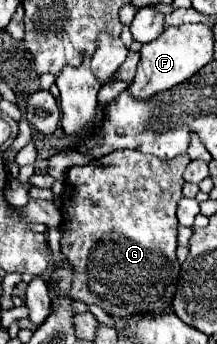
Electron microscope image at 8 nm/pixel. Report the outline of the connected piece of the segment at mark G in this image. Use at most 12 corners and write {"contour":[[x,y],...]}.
{"contour":[[189,154],[67,170],[69,298],[173,312]]}

